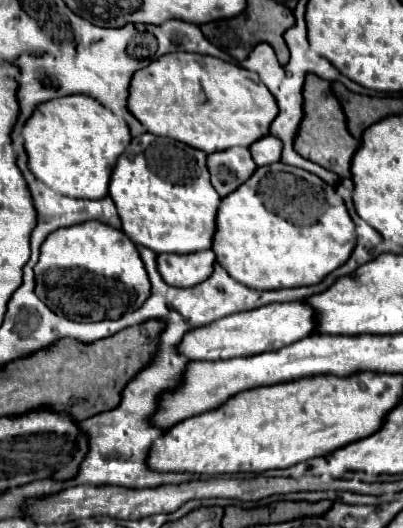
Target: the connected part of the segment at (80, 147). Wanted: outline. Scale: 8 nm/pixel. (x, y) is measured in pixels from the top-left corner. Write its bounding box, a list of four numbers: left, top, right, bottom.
[21,95,131,199]

